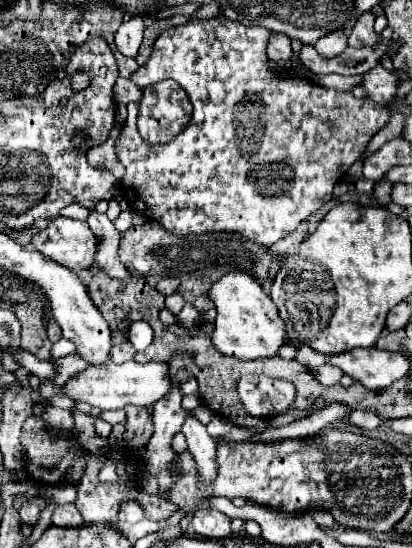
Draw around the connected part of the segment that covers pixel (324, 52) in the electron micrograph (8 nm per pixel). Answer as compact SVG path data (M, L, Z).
M334 31L328 37L320 37L314 43L314 49L320 53L320 57L338 57L346 49L346 35L344 31Z

